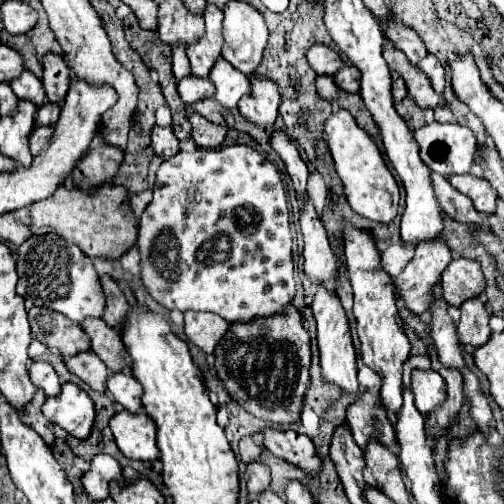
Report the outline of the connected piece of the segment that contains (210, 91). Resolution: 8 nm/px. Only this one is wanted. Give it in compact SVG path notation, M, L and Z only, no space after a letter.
M194 75L178 81L178 95L180 99L186 103L186 107L190 107L196 101L208 99L214 95L214 85L210 79L198 79Z

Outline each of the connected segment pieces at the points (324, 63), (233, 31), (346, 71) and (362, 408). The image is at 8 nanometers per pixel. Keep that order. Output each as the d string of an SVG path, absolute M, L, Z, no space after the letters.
M326 45L310 47L308 53L306 53L306 59L308 59L308 63L310 63L310 67L314 69L316 75L330 75L332 77L342 65L340 55Z
M232 1L224 7L224 41L226 47L222 51L222 57L232 63L238 71L242 71L244 75L254 75L256 67L262 61L262 53L266 49L268 43L268 27L262 19L262 13L258 9L254 9L252 5L248 5L246 1Z
M354 65L342 67L336 75L334 75L334 83L348 91L348 93L358 93L360 91L360 71Z
M378 389L364 391L362 397L348 407L346 421L360 449L366 449L366 441L370 439L378 439L378 443L390 449L396 445L394 427L388 421L386 409L382 407Z

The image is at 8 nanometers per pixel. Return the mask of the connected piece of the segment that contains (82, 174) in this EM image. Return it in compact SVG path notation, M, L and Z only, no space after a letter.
M96 133L86 155L76 163L70 177L82 189L98 187L116 175L122 155L124 151L120 147L108 147L106 141L102 141L102 135Z

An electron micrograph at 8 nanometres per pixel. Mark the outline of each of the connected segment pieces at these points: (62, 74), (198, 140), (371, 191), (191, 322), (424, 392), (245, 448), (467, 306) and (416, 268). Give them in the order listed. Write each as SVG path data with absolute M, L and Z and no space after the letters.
M48 53L44 57L44 89L46 89L46 97L50 103L58 103L64 101L68 85L70 85L70 69L66 67L64 59L60 55Z
M192 113L188 119L190 119L190 125L192 125L192 141L198 147L214 149L214 147L218 147L224 141L226 131L228 131L226 127L214 125L214 123L206 121L204 117L200 117L198 113Z
M338 109L332 113L326 123L324 123L324 135L328 149L332 153L332 159L336 163L336 173L340 175L344 183L344 191L348 197L350 207L372 221L380 223L390 223L396 213L398 213L398 201L400 201L400 191L398 183L392 177L390 169L386 167L376 143L370 139L370 135L360 129L354 121L354 117L346 109Z
M186 311L184 313L184 333L188 341L198 345L202 351L212 353L216 343L222 339L230 323L214 313L198 313L198 311Z
M412 371L412 391L416 407L422 415L428 415L446 401L446 383L436 371Z
M248 435L240 439L238 447L240 447L240 457L242 457L244 463L252 463L252 461L256 461L256 459L260 457L260 453L262 453L262 449L260 449L260 447L254 443L254 439L248 437Z
M472 297L460 305L460 321L458 321L458 339L462 345L480 347L490 339L488 327L488 311L478 297Z
M442 241L420 243L416 245L412 261L404 267L404 271L396 277L396 297L404 301L404 305L416 313L428 313L430 289L438 283L440 273L450 263L450 249Z

